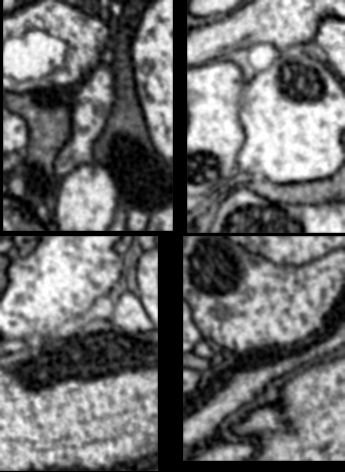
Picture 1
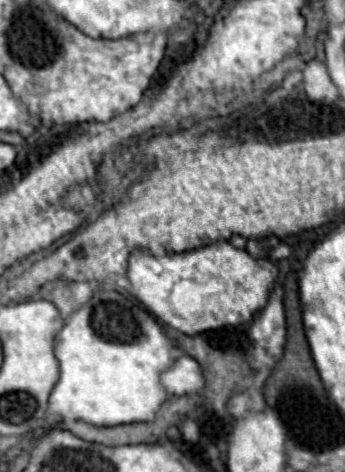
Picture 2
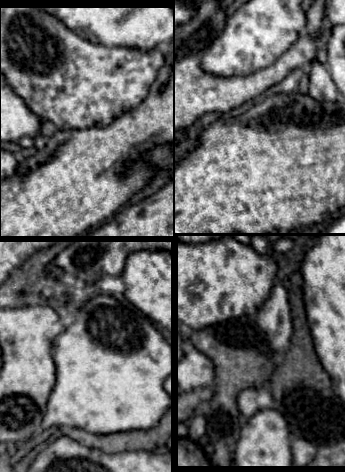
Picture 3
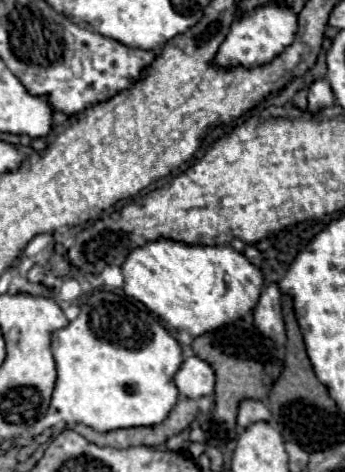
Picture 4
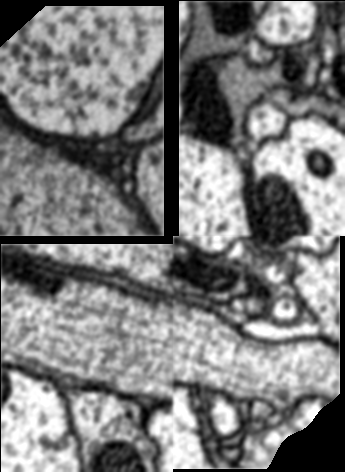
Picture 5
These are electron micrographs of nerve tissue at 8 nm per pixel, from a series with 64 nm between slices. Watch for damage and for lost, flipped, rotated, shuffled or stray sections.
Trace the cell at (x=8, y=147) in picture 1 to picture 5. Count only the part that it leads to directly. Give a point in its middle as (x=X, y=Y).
(x=264, y=118)

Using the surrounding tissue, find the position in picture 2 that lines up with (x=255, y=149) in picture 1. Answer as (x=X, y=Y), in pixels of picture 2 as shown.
(x=69, y=389)

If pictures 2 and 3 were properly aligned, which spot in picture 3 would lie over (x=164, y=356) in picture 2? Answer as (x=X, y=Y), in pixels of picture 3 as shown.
(x=162, y=362)

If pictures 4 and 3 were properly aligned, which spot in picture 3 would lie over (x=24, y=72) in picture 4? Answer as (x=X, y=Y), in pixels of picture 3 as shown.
(x=24, y=80)

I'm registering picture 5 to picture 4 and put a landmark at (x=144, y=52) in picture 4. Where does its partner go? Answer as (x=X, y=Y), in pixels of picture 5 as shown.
(x=56, y=388)

